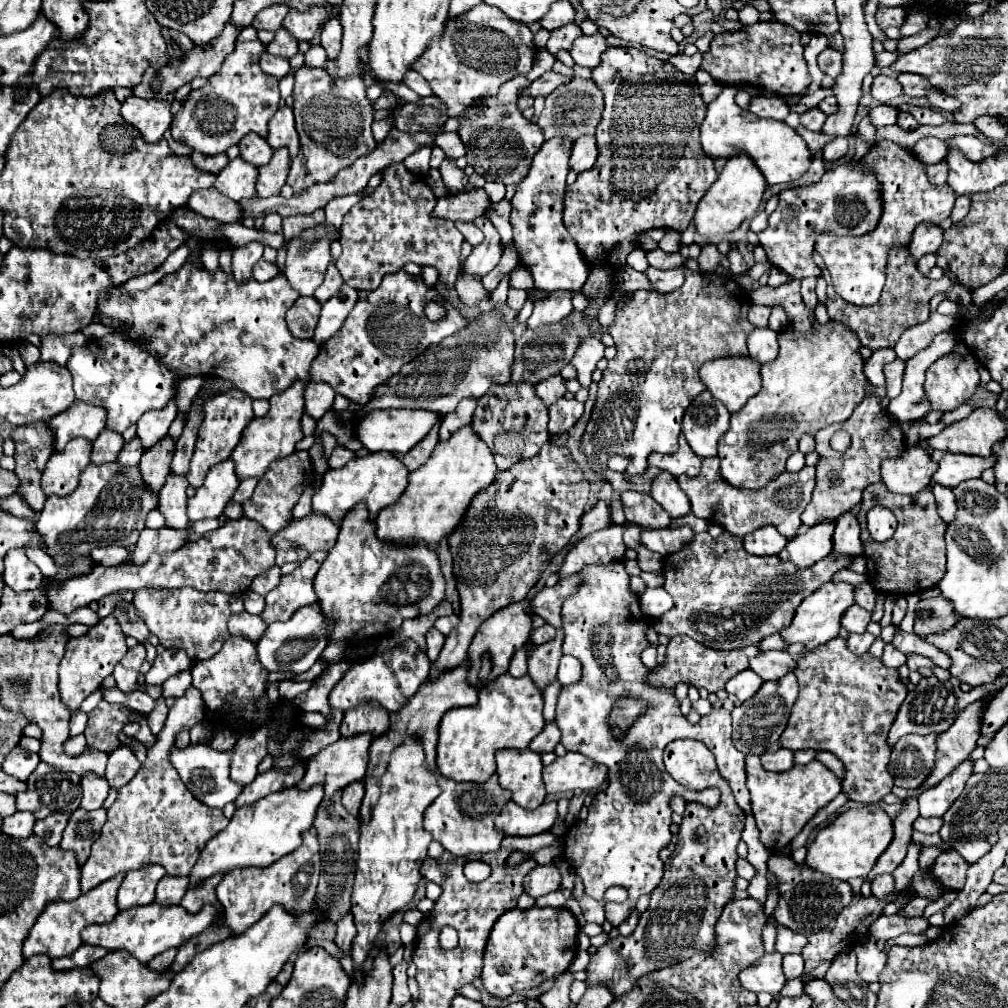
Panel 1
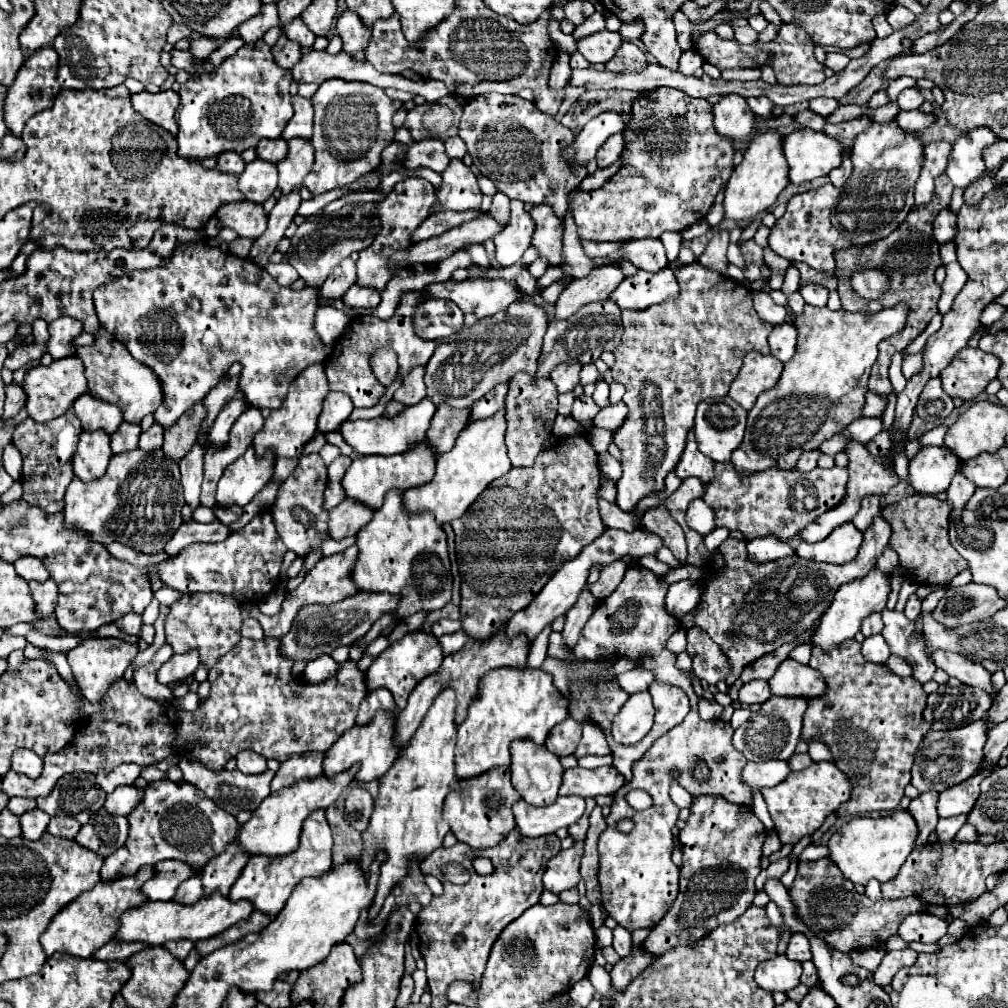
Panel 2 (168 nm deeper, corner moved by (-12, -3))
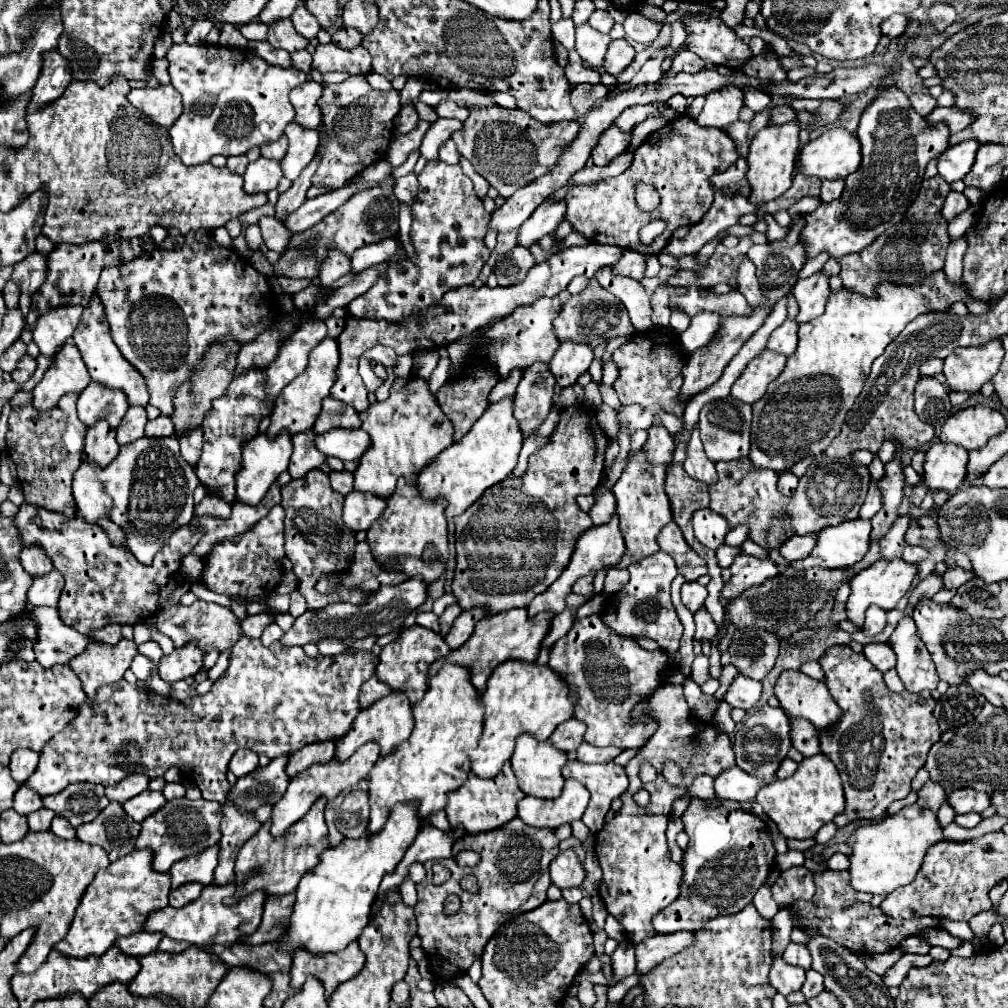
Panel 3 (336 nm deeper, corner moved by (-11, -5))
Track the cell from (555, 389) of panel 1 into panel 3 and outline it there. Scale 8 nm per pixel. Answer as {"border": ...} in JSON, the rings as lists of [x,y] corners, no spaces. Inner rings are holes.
{"border":[[[564,341],[564,345],[558,347],[558,351],[554,353],[554,357],[550,359],[548,365],[550,365],[558,385],[570,387],[588,369],[592,359],[594,359],[594,351],[590,345]]]}

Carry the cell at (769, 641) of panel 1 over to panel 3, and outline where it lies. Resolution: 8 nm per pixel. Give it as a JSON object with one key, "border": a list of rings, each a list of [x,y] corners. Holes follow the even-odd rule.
{"border":[[[810,661],[810,663],[804,663],[804,665],[802,665],[802,671],[804,671],[804,673],[808,673],[810,677],[814,677],[816,681],[822,681],[822,683],[826,683],[824,671],[822,671],[822,667],[820,667],[820,663],[818,663],[818,661]]]}

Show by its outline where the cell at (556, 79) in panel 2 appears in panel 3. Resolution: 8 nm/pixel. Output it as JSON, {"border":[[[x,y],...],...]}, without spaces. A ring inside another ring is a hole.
{"border":[[[562,17],[552,25],[552,35],[570,51],[574,49],[574,21],[572,17]]]}

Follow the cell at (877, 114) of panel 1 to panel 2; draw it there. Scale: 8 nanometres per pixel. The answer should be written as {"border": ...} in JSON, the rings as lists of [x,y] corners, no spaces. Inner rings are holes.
{"border":[[[899,111],[895,117],[897,125],[905,131],[919,131],[933,123],[933,113],[921,113],[921,111]]]}

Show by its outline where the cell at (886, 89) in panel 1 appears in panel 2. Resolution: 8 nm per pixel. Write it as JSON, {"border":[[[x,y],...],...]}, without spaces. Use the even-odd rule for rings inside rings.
{"border":[[[903,89],[897,97],[897,105],[903,111],[911,111],[911,109],[919,109],[919,105],[923,103],[923,95],[919,93],[919,89]]]}

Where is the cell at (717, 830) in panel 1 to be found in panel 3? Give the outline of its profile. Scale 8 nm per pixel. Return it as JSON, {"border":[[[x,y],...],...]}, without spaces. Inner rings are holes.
{"border":[[[692,799],[688,811],[682,815],[682,823],[684,823],[684,831],[690,837],[690,845],[684,853],[684,863],[682,863],[684,885],[682,885],[680,897],[652,919],[654,929],[658,933],[676,933],[682,929],[698,931],[712,917],[732,915],[732,913],[742,911],[748,903],[752,903],[754,893],[760,889],[760,885],[768,877],[772,869],[770,855],[776,855],[776,849],[774,851],[748,851],[748,845],[770,845],[770,833],[764,821],[758,819],[754,813],[746,813],[740,809],[726,809],[726,807],[706,809],[702,805],[702,799]]]}

